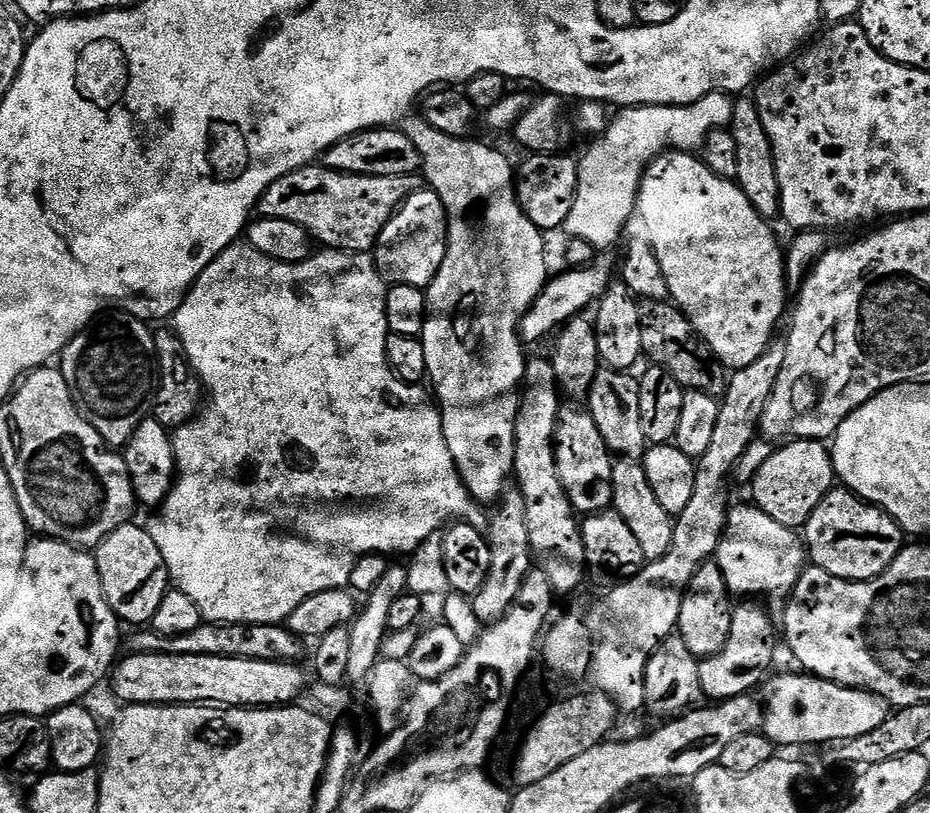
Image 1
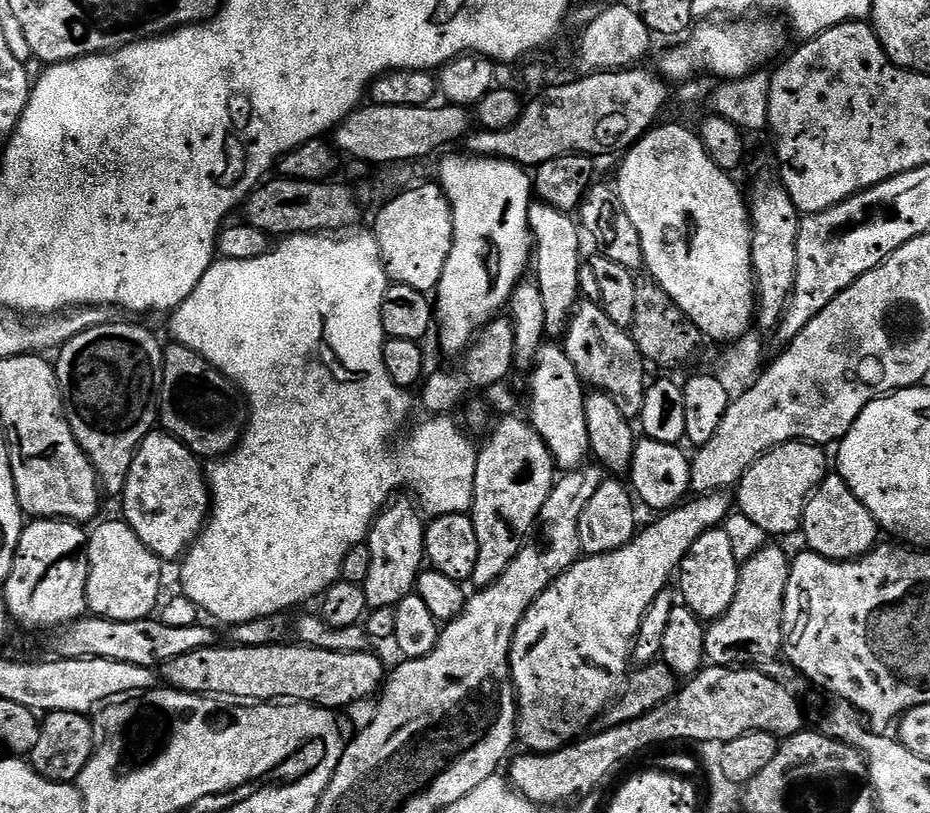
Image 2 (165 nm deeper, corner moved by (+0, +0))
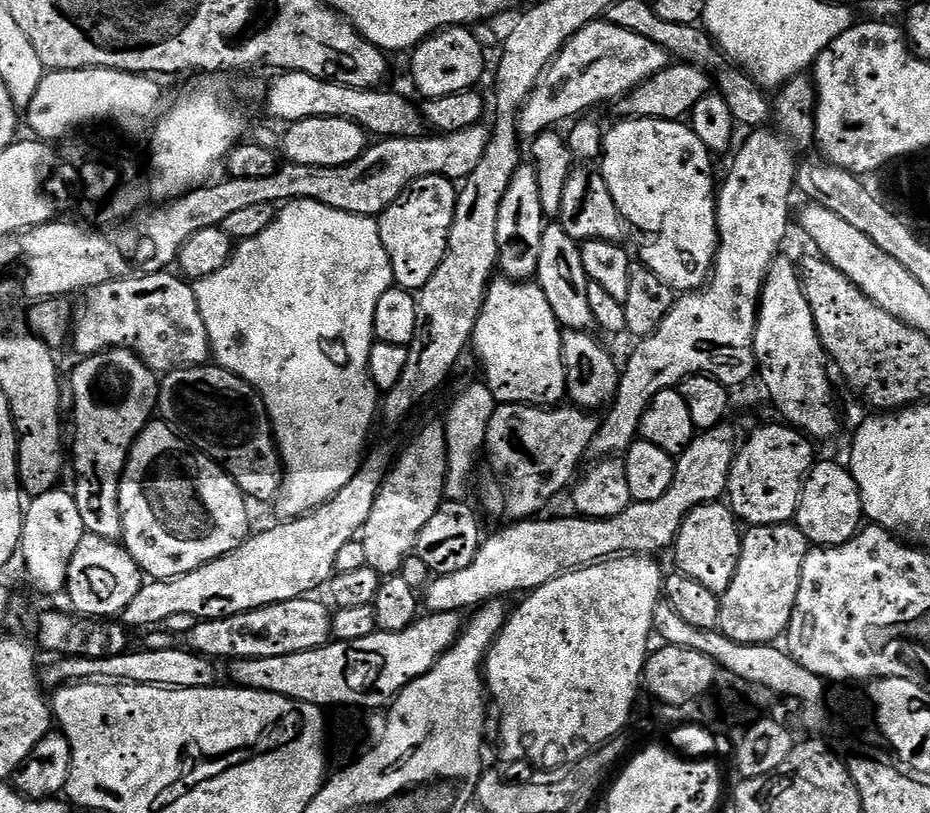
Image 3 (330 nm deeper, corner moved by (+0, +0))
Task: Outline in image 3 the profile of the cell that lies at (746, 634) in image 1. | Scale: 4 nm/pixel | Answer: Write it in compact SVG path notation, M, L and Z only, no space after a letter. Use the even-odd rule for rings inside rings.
M795 523L762 524L752 526L743 533L740 542L738 570L730 586L720 596L720 622L718 630L736 644L770 644L787 633L788 623L798 598L798 582L802 574L802 562L810 551L808 540Z

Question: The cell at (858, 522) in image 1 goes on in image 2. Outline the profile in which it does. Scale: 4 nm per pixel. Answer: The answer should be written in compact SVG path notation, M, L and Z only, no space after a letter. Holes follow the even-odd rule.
M838 474L825 476L824 481L812 493L808 505L804 507L802 537L811 551L822 554L831 560L855 560L870 552L878 542L878 525L876 519L858 502L856 495Z

